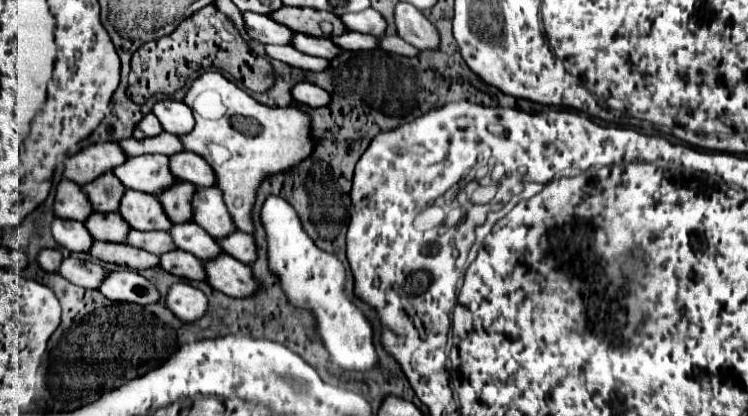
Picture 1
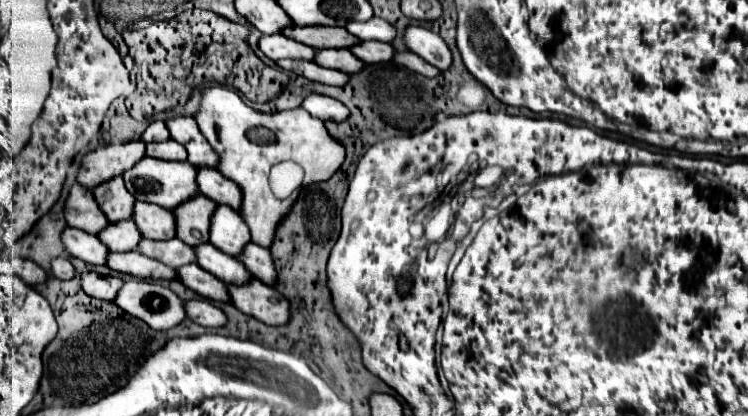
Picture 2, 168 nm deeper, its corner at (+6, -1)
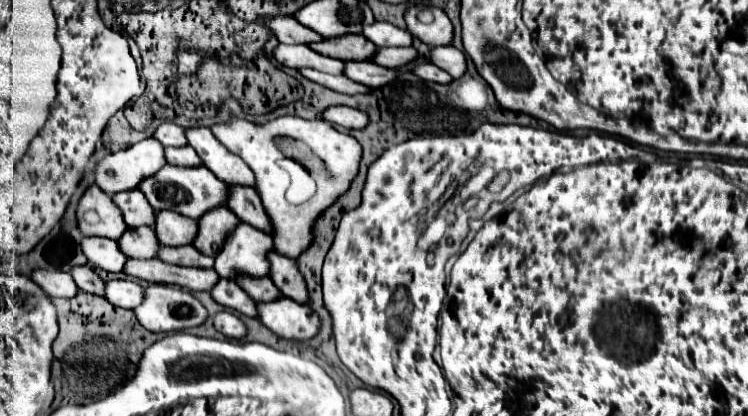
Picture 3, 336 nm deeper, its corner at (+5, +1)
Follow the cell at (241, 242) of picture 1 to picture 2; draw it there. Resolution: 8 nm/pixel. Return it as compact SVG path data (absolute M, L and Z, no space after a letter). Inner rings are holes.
M249 242L247 248L243 250L243 254L239 256L239 260L247 266L249 272L253 272L255 278L263 280L267 286L275 286L275 264L273 264L273 258L271 258L271 252L259 244L253 244Z

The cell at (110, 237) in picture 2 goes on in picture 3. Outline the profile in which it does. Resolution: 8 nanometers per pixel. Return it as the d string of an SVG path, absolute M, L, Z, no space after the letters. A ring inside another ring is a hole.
M140 226L136 230L128 228L118 238L118 246L128 258L156 258L156 250L160 244L150 226Z

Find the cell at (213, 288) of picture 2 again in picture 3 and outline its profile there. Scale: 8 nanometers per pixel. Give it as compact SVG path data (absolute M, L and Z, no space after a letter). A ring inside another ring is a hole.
M220 278L210 290L210 294L218 304L256 318L256 302L248 294L244 294L244 290L240 290L240 286L234 280Z

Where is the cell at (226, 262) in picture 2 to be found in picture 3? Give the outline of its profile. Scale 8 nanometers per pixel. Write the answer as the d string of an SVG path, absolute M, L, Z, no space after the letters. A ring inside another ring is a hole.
M234 276L234 282L256 302L268 302L280 298L280 290L274 286L274 282L264 276L264 278L254 278L254 276Z

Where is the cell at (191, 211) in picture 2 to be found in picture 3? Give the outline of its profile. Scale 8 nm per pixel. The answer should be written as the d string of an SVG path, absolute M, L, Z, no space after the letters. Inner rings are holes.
M216 206L216 210L208 210L204 218L198 222L198 234L194 238L194 248L198 248L206 256L216 256L222 248L224 238L240 220L228 206Z

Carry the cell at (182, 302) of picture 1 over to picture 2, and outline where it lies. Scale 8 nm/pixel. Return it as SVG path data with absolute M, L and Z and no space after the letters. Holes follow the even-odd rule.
M191 300L185 302L185 308L187 308L187 318L191 318L201 326L221 328L227 324L227 316L223 314L223 310L211 304L209 300Z

